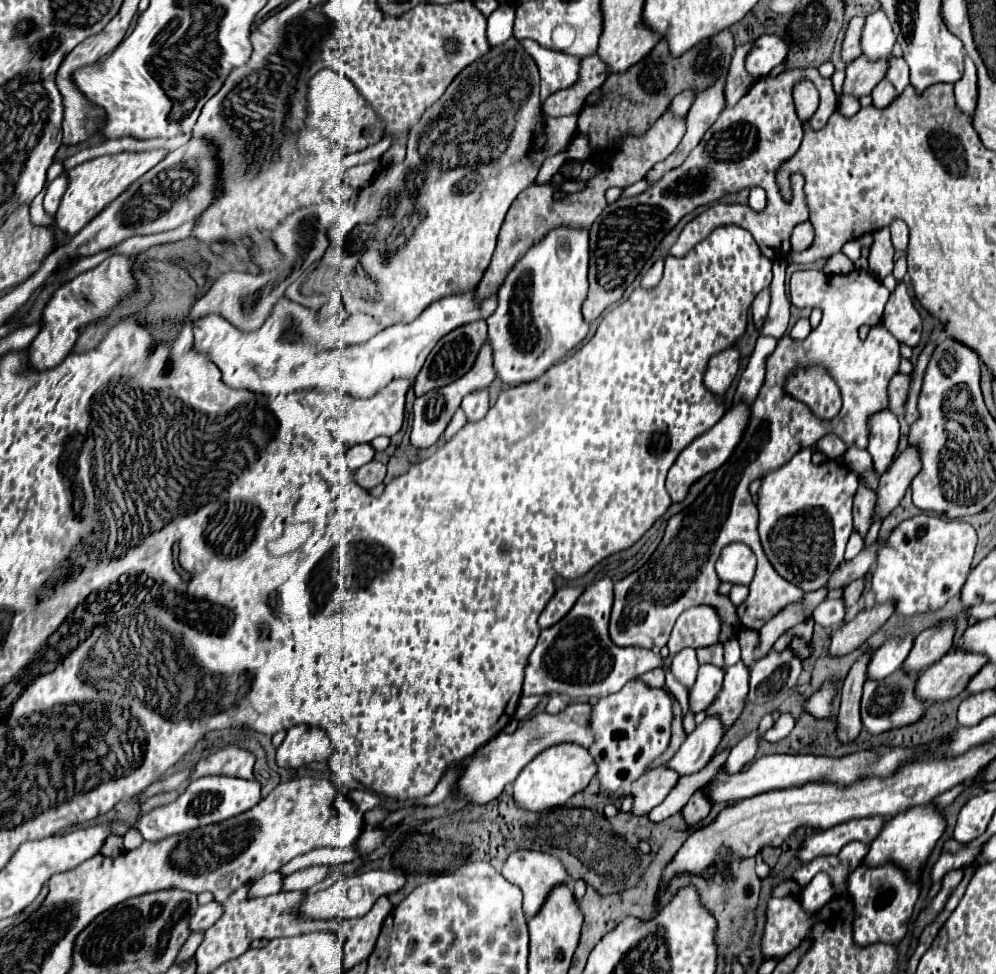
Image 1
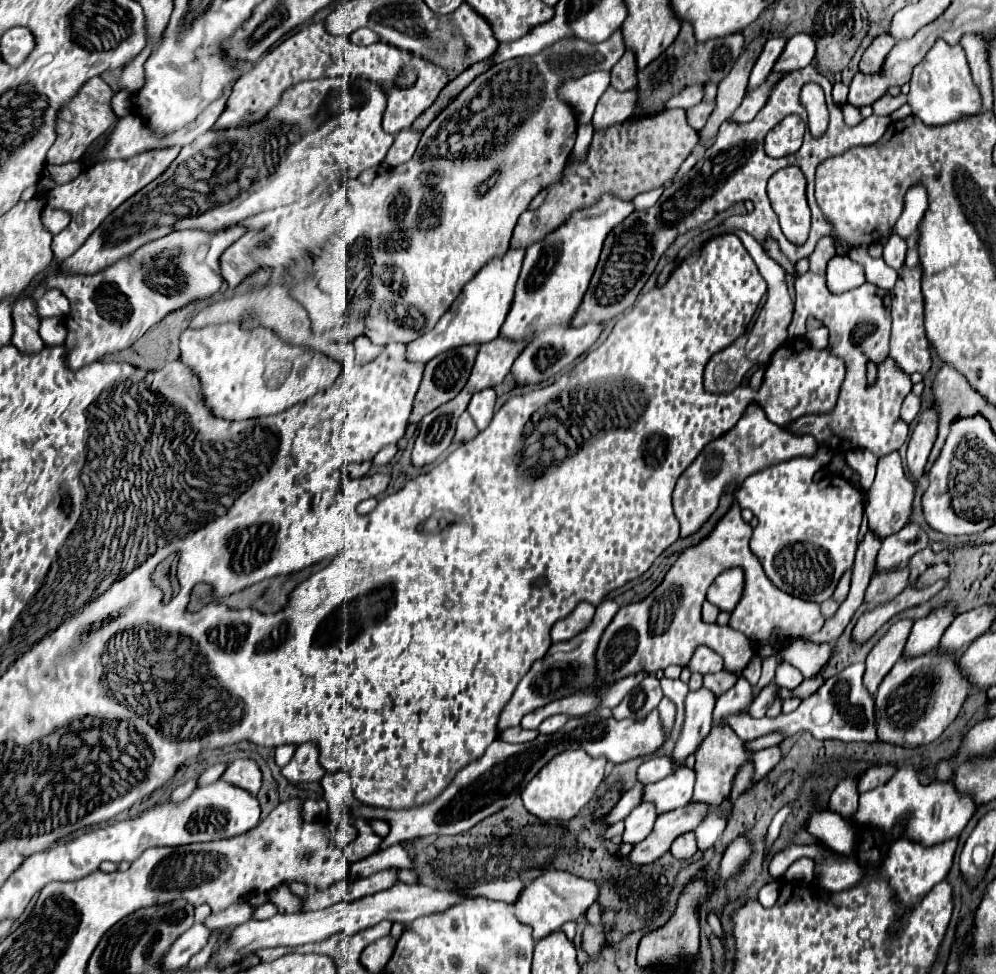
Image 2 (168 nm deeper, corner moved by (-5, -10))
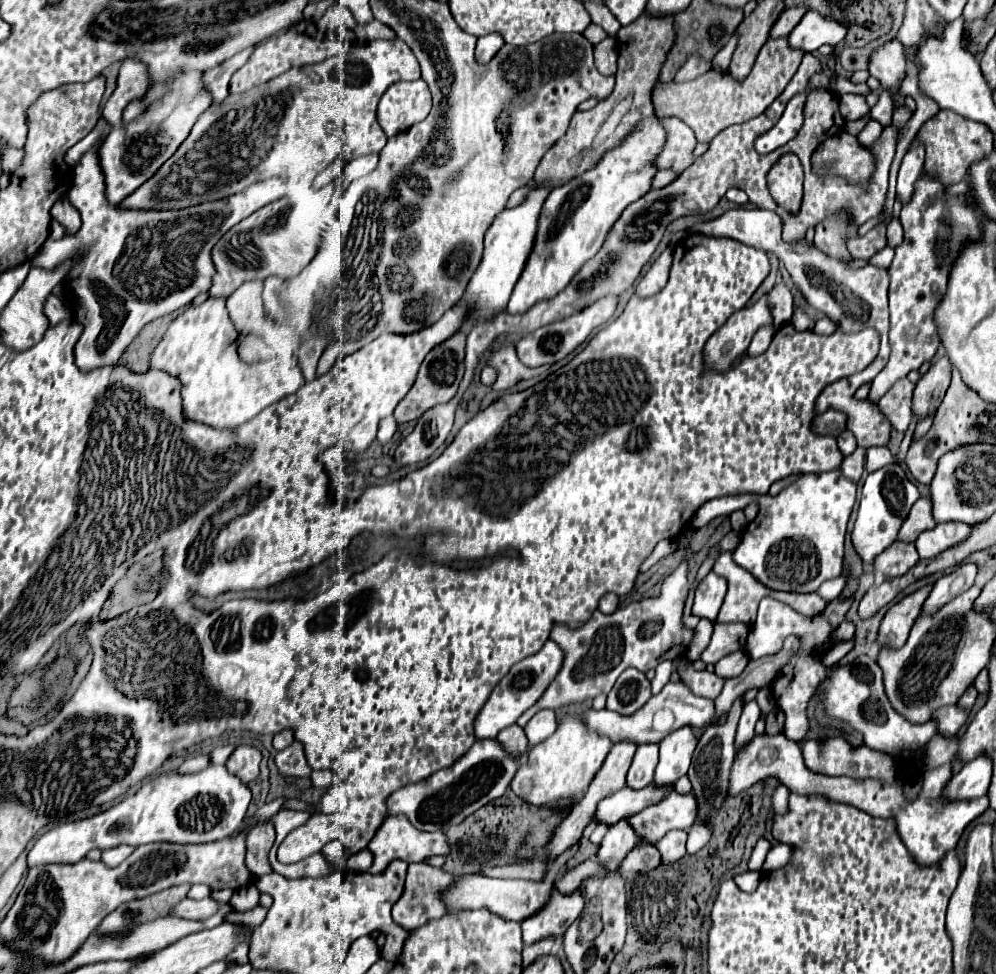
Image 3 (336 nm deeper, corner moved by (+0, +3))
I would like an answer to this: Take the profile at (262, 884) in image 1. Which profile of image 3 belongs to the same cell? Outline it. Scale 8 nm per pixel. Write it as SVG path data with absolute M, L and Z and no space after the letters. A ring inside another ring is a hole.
M206 897L200 901L186 899L186 901L180 901L176 905L174 915L184 917L184 919L206 919L206 917L212 917L220 907L222 907L222 903L212 899L212 897Z

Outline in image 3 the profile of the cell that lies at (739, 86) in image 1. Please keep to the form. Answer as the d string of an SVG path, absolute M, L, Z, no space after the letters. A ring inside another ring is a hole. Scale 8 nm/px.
M792 7L792 9L784 9L778 17L778 21L774 23L774 27L770 29L770 39L780 39L780 37L788 37L788 33L796 27L796 23L802 19L802 15L806 13L806 7Z

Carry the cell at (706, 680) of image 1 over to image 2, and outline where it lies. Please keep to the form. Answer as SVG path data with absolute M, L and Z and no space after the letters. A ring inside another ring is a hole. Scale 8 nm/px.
M701 688L697 692L689 692L685 698L685 722L681 728L681 736L671 750L671 760L675 768L683 766L685 760L699 750L699 742L707 738L707 730L711 730L711 714L715 706L715 696Z

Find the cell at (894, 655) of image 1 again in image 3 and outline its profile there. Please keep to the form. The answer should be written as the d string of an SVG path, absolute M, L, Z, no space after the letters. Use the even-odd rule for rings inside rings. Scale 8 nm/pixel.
M962 563L956 571L940 577L934 583L928 599L922 605L922 615L934 615L948 601L952 601L960 593L968 591L974 585L974 577L976 577L976 565L974 563Z

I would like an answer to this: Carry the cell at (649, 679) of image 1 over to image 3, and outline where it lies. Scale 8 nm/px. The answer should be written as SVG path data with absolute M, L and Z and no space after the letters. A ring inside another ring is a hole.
M626 669L618 677L612 691L608 693L606 709L618 711L618 713L634 713L634 709L640 709L650 695L652 695L652 689L646 673L638 669Z

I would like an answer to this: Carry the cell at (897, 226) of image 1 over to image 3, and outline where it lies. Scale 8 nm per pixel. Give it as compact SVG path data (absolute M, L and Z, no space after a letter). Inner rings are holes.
M916 147L910 149L900 165L898 171L898 187L896 187L896 195L900 199L902 205L906 205L916 189L916 181L922 177L922 169L924 169L924 149Z

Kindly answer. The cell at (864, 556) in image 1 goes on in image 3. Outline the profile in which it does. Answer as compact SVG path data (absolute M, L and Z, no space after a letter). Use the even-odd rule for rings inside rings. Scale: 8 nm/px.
M918 499L912 505L910 515L906 517L906 521L902 523L898 531L898 541L914 543L916 537L926 529L934 529L934 519L930 513L930 499Z

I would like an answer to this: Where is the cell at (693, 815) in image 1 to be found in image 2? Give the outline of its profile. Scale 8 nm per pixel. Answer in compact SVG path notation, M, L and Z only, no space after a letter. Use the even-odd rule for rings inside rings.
M687 832L683 836L679 836L673 844L671 844L671 850L669 850L677 860L687 860L691 858L695 852L697 852L697 844L695 844L695 834L693 832Z

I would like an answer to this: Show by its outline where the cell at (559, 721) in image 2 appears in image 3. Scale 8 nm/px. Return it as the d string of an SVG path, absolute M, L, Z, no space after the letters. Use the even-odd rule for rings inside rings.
M542 709L532 717L532 721L524 729L526 729L526 737L528 737L530 745L536 745L536 743L548 739L556 731L556 727L558 727L556 713L552 709Z

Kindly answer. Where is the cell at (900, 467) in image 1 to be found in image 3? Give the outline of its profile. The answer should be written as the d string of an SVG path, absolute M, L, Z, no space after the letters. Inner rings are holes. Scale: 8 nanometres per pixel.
M942 357L916 383L916 389L912 395L912 413L916 421L922 421L936 413L948 385L950 385L950 361Z

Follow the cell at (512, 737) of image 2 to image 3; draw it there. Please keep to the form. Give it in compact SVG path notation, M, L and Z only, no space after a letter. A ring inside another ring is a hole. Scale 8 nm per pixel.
M510 725L506 729L502 729L498 733L498 741L502 741L502 745L510 751L516 751L516 753L526 753L528 749L528 739L526 739L526 733L520 725Z

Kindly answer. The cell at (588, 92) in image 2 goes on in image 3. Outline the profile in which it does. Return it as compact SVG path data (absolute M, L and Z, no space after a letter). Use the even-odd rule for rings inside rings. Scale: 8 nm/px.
M606 37L604 41L600 41L594 49L596 67L602 75L616 73L616 57L618 57L618 45L616 45L616 39L612 39L612 37Z

